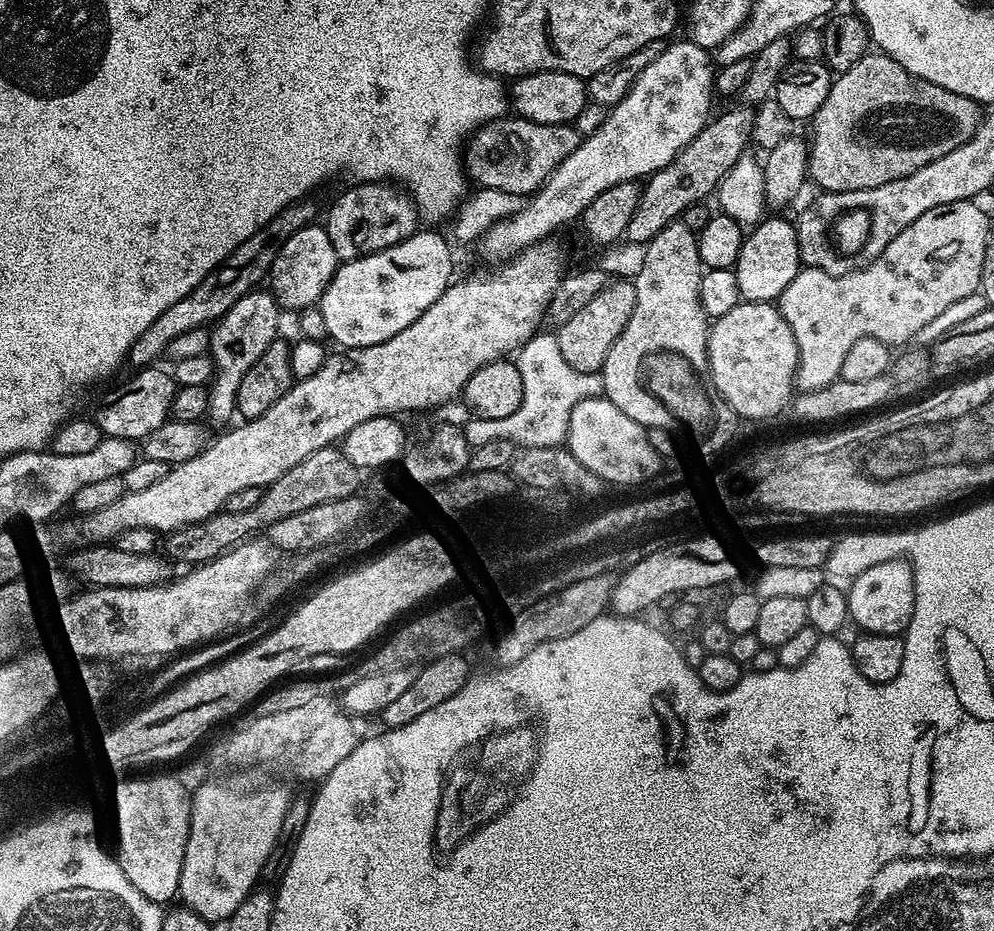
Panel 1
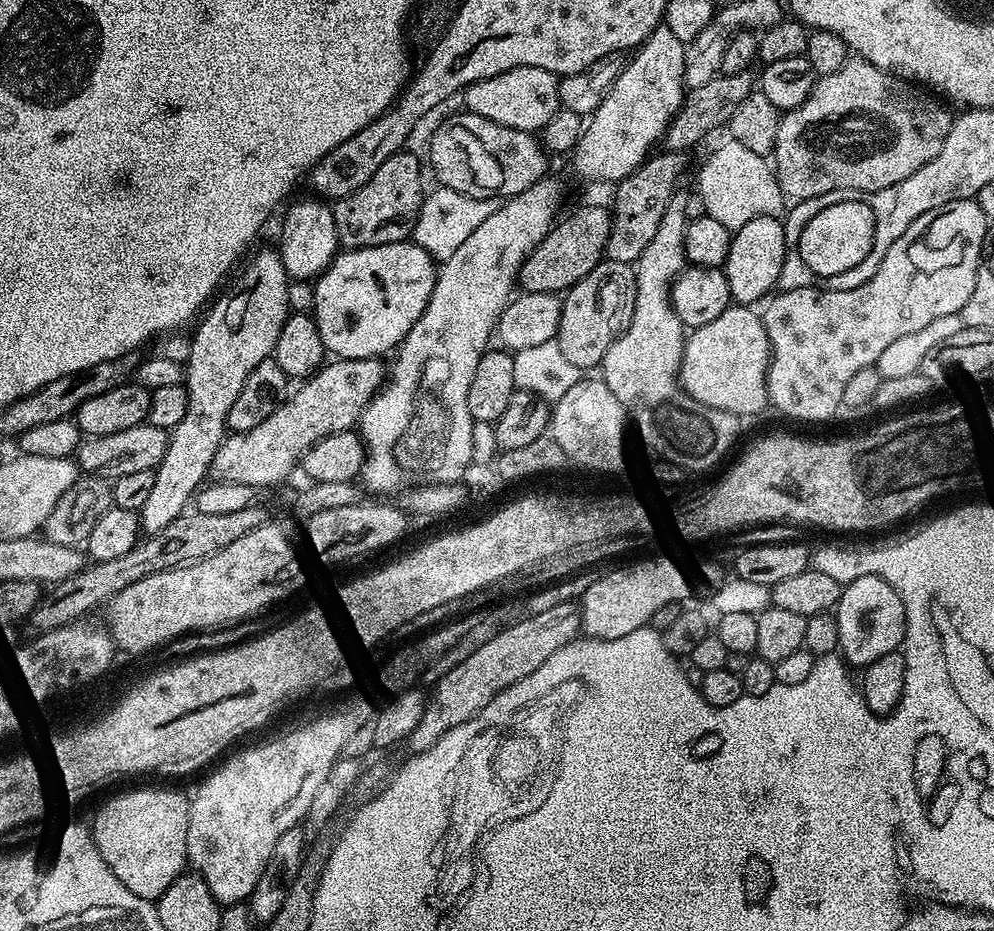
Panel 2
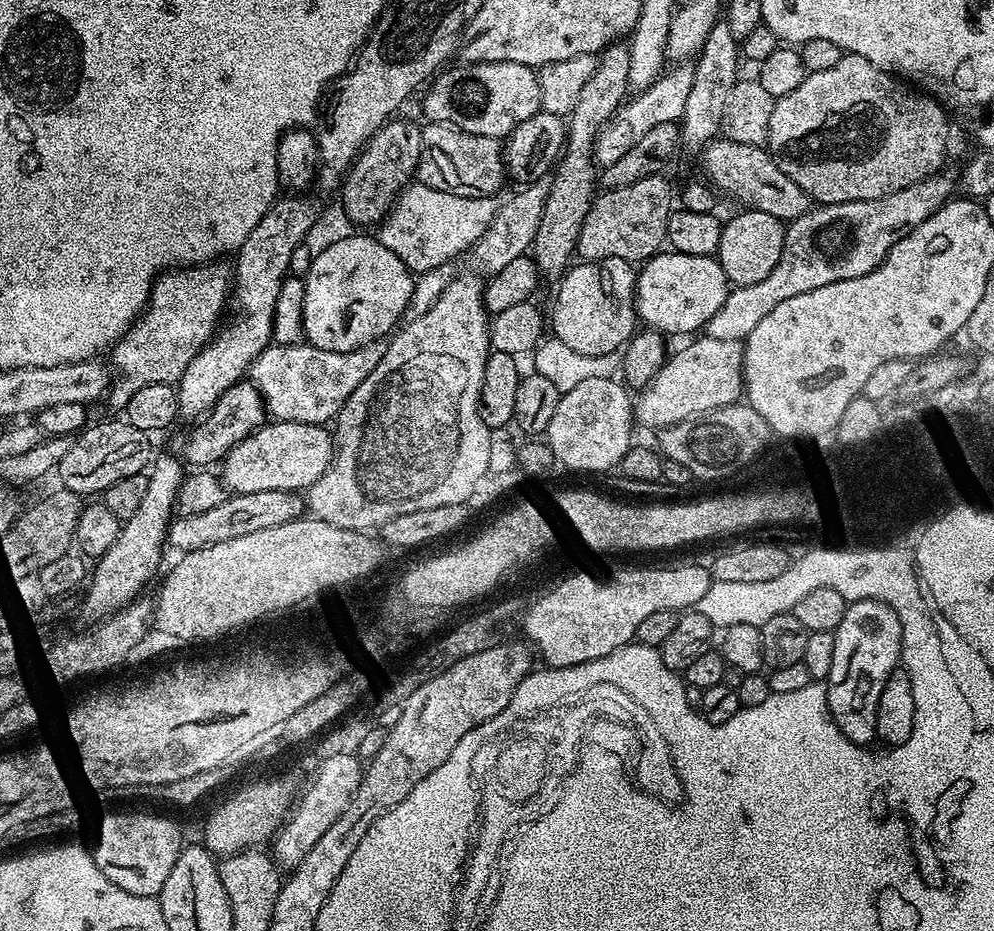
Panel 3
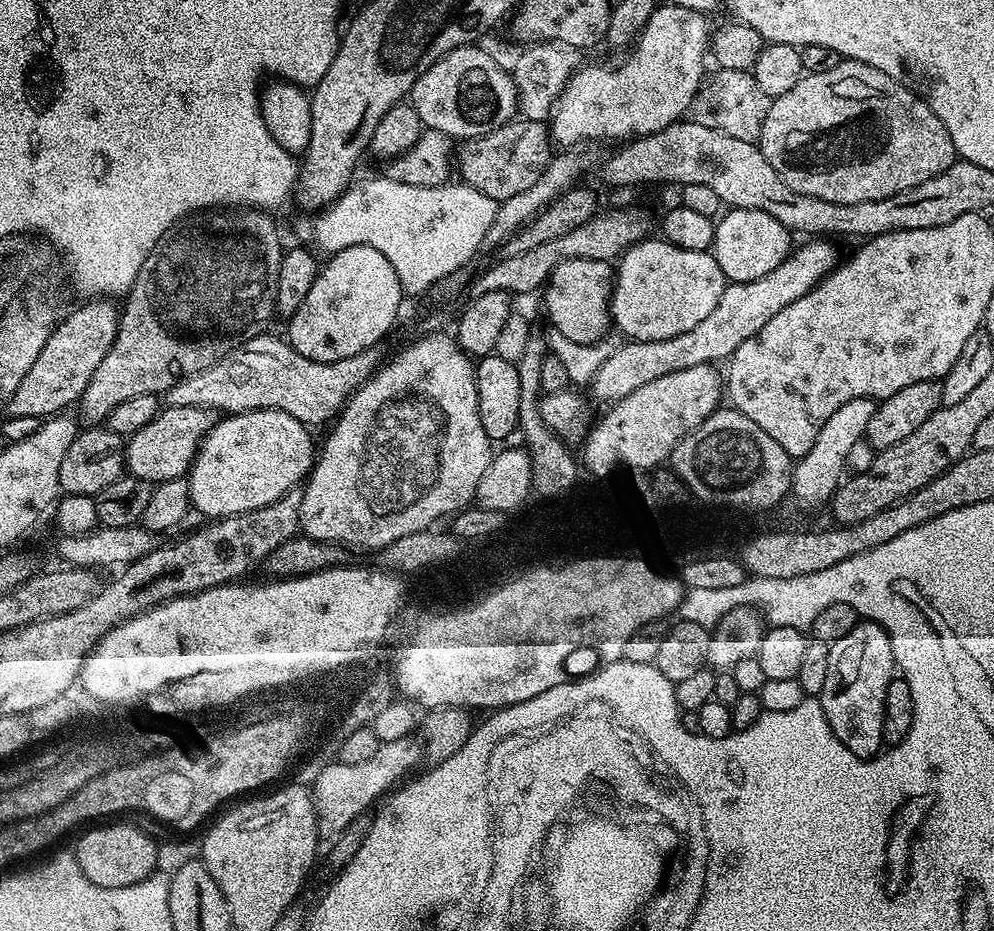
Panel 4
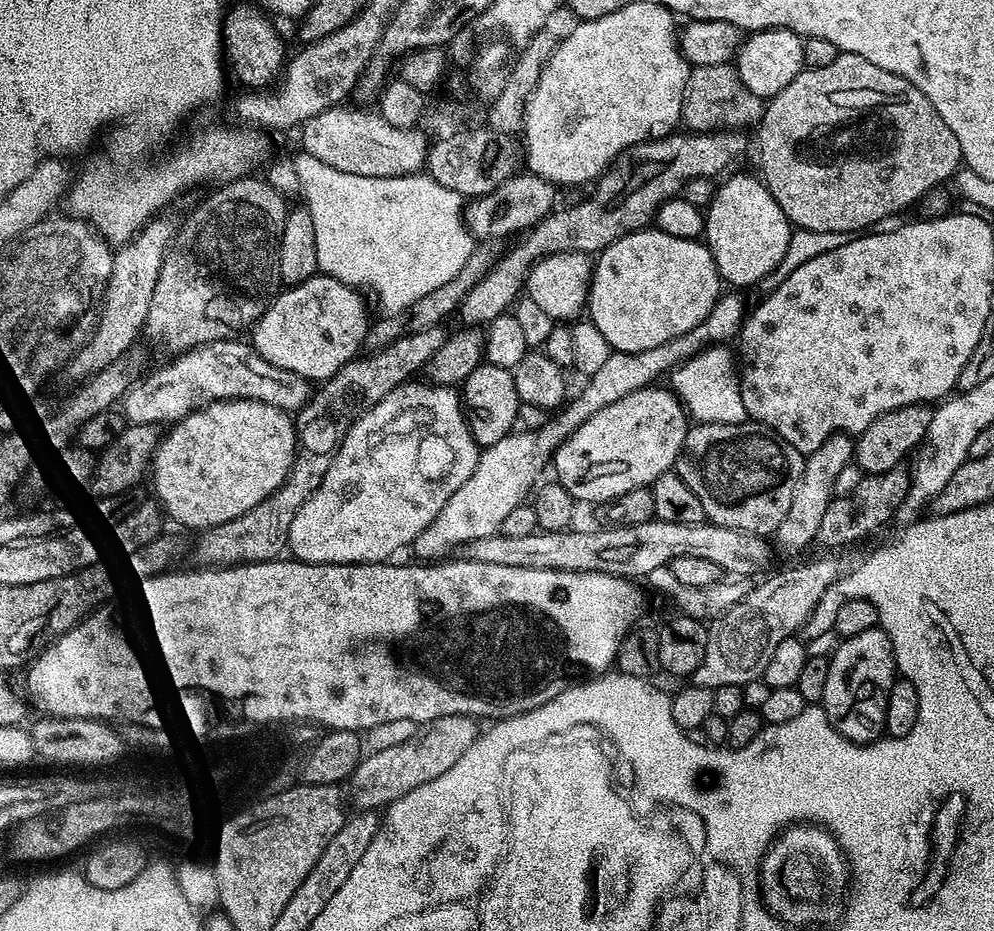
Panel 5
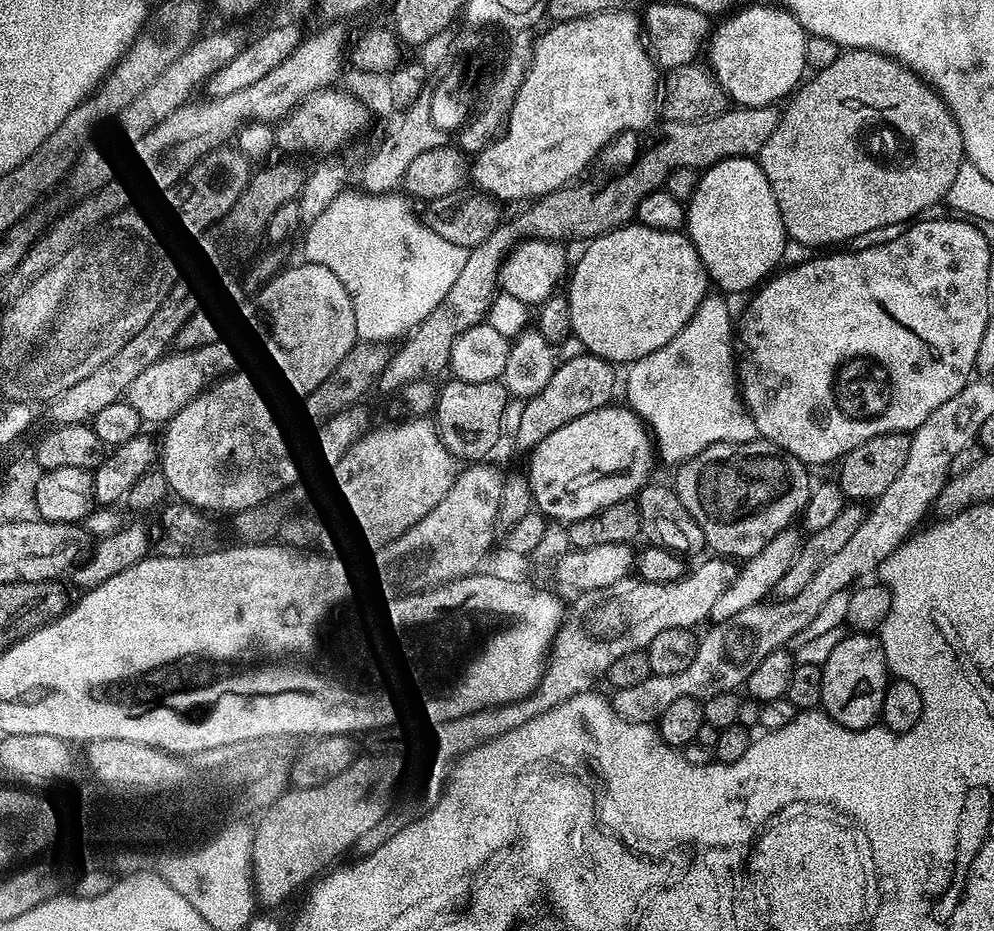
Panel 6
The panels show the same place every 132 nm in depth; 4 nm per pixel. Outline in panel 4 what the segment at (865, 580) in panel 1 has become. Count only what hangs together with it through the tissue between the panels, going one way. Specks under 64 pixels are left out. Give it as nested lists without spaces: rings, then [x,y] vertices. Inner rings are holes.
[[[857,622],[846,638],[830,645],[830,666],[819,702],[830,730],[859,760],[867,760],[884,744],[884,703],[886,690],[894,678],[890,638],[877,624]]]

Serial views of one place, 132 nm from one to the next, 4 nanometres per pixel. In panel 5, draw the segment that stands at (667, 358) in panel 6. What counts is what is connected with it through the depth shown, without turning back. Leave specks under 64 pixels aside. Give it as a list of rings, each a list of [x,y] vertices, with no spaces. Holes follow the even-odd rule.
[[[728,346],[701,348],[695,356],[671,373],[671,391],[676,393],[685,413],[700,424],[743,424],[746,420],[740,394],[740,377],[734,352]]]

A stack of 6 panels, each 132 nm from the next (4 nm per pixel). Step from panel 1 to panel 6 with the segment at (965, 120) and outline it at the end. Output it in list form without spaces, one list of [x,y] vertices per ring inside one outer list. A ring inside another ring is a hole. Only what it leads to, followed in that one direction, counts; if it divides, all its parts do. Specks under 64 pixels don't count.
[[[865,48],[841,51],[840,56],[834,58],[831,66],[809,75],[791,93],[790,99],[783,105],[774,134],[766,138],[758,157],[759,166],[766,174],[770,182],[770,190],[778,202],[787,239],[797,240],[815,250],[824,250],[829,246],[844,246],[859,235],[868,238],[871,237],[871,232],[872,235],[879,233],[880,229],[886,226],[904,226],[915,221],[921,214],[927,213],[924,212],[927,208],[932,208],[945,199],[951,182],[957,177],[960,164],[965,160],[962,134],[958,130],[951,110],[944,105],[936,89],[925,84],[916,73],[893,60],[891,56],[884,56],[881,52],[871,52]]]

